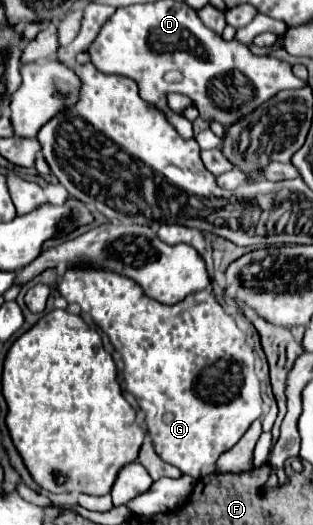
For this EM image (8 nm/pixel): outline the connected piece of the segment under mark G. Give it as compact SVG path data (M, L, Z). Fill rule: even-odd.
M67 267L65 275L57 281L57 291L67 303L77 303L81 313L91 313L93 323L99 325L111 339L113 347L123 355L125 389L137 397L145 409L147 429L153 437L157 455L179 467L183 475L195 479L215 471L221 453L229 451L263 413L261 383L255 375L255 355L247 343L247 335L237 327L235 319L225 313L209 291L199 291L177 305L163 305L147 299L135 281L99 267ZM197 305L209 305L207 321L197 321Z

